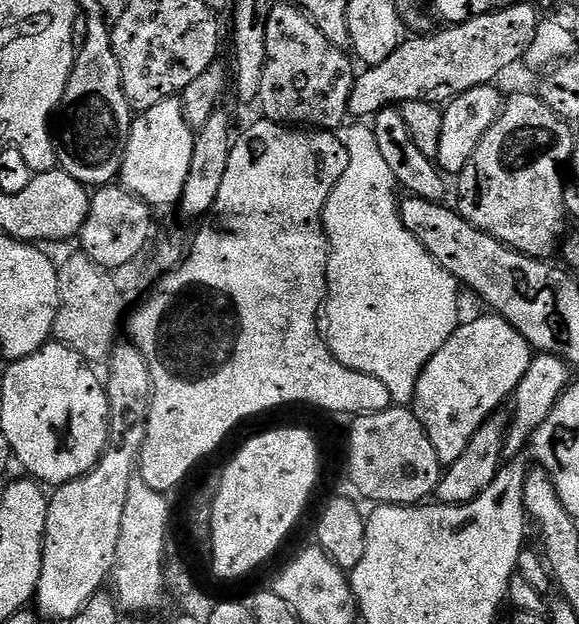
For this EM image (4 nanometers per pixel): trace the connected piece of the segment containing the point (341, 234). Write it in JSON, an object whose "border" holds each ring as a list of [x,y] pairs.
{"border":[[[367,122],[351,123],[348,123],[341,132],[343,145],[349,154],[349,166],[345,166],[345,174],[341,174],[337,186],[333,186],[323,211],[323,233],[327,235],[327,247],[329,249],[327,257],[327,298],[325,301],[325,339],[327,349],[337,358],[337,362],[349,366],[349,370],[369,374],[369,378],[377,378],[377,382],[382,382],[389,389],[391,399],[396,405],[407,406],[415,399],[415,387],[421,370],[427,365],[429,358],[433,358],[433,354],[437,354],[437,350],[460,326],[459,292],[461,293],[461,285],[453,274],[449,274],[449,270],[445,270],[436,262],[433,254],[429,254],[429,250],[425,250],[425,246],[421,246],[421,242],[417,242],[417,238],[413,238],[413,234],[409,234],[409,230],[405,230],[405,226],[399,217],[400,201],[395,200],[397,185],[393,178],[393,170],[389,170],[389,165],[385,162],[385,157],[381,155],[381,150],[377,146],[374,127]]]}

